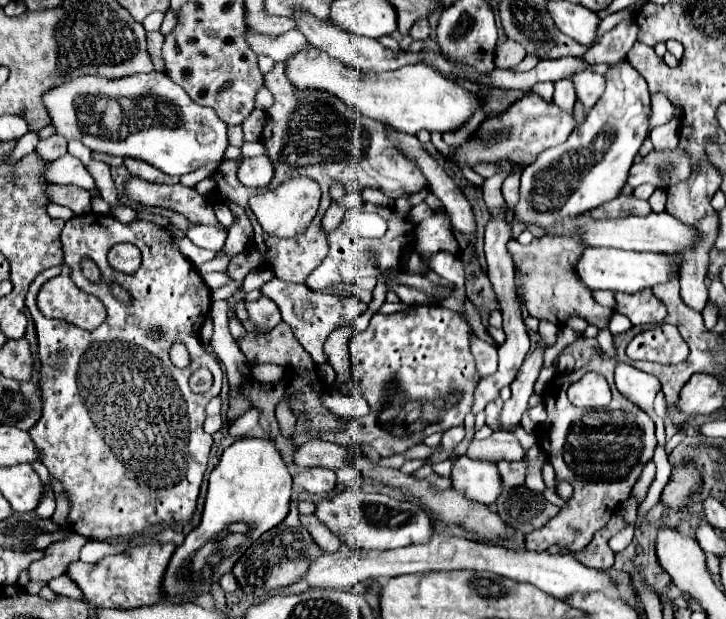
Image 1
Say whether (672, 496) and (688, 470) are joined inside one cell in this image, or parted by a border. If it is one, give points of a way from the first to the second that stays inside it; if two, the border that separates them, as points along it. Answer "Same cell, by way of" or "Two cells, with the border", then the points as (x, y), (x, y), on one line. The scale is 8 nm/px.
Same cell, by way of (685, 483)

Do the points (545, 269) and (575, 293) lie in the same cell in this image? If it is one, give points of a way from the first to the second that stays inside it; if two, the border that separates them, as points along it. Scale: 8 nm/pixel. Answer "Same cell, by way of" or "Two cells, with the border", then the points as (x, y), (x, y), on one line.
Same cell, by way of (561, 277)

